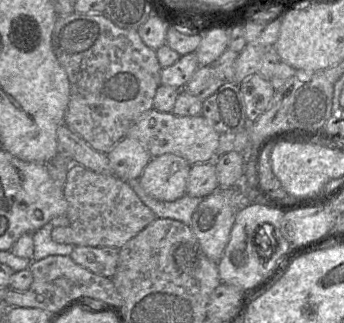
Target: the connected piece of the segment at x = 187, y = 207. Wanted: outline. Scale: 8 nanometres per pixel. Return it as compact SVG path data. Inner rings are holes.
M139 177L127 181L140 200L151 209L157 218L171 218L190 226L191 217L202 198L187 193L174 201L161 201L147 194L141 187Z

